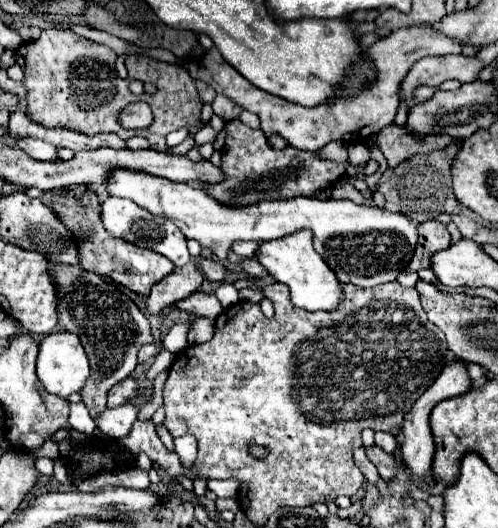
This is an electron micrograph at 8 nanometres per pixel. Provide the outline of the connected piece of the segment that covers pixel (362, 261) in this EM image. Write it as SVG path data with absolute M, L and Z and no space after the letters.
M113 169L105 181L105 189L109 195L127 197L127 199L135 201L139 207L147 209L149 213L153 213L157 217L171 219L181 229L185 239L199 241L201 247L207 247L209 251L213 251L213 255L217 255L219 261L227 259L231 243L235 243L235 241L263 243L263 241L273 241L277 237L283 237L283 235L299 231L299 229L309 229L313 233L313 247L323 257L323 261L329 265L329 269L337 275L337 279L341 283L353 283L357 287L375 287L381 283L395 281L399 271L407 269L407 263L411 261L415 245L417 245L417 227L411 223L411 219L407 215L391 213L391 211L379 209L375 205L373 207L357 205L353 201L295 197L295 199L285 199L285 201L259 201L255 205L229 207L229 205L215 201L215 197L211 197L201 187L167 181L163 177L155 177L155 175L147 175L147 173L131 171L131 169Z

